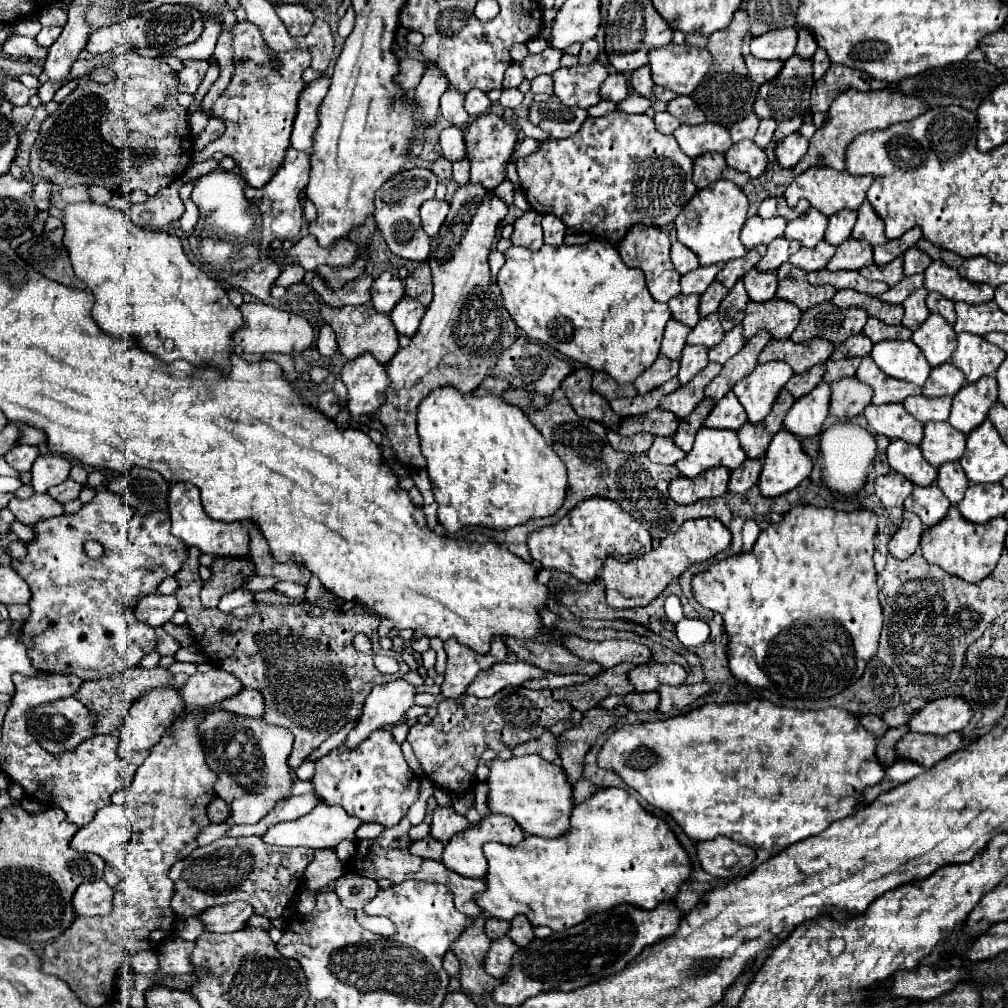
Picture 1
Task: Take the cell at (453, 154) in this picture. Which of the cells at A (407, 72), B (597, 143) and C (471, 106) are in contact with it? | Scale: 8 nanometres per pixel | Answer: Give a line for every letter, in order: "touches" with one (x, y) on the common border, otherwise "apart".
A: apart
B: apart
C: apart

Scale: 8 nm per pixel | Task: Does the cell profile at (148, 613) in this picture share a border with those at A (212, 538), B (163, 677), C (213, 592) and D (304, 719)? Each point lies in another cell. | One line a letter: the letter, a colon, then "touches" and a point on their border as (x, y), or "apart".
A: apart
B: apart
C: apart
D: touches (178, 601)

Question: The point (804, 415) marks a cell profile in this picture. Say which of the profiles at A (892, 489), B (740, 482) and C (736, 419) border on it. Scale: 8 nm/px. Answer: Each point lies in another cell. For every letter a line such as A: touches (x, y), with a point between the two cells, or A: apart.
A: apart
B: apart
C: apart

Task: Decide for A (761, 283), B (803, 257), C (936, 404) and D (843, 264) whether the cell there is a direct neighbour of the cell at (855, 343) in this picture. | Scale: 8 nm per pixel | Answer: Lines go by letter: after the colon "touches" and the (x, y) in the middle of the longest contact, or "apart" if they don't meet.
A: apart
B: apart
C: apart
D: apart

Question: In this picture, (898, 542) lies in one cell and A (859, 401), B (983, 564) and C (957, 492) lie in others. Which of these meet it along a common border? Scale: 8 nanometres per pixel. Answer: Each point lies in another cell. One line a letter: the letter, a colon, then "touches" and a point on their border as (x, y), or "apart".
A: apart
B: touches (920, 539)
C: apart

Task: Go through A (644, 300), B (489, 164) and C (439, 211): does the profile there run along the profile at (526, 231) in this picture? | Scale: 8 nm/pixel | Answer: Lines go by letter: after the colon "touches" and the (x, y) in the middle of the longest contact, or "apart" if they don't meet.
A: touches (528, 248)
B: apart
C: apart

